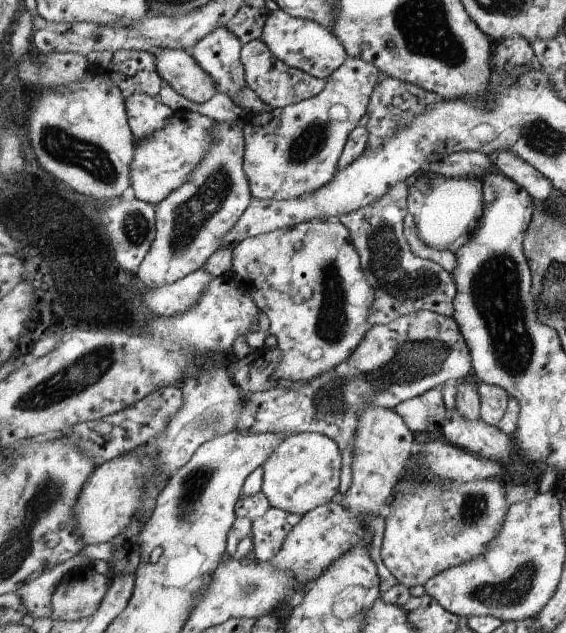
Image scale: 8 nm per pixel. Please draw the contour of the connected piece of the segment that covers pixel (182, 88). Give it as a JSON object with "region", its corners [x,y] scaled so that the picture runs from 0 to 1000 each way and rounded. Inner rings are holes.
{"region":[[[323,77],[274,81],[277,107],[286,123],[318,150],[359,164],[385,145],[378,123]]]}

